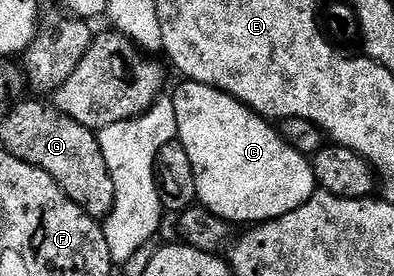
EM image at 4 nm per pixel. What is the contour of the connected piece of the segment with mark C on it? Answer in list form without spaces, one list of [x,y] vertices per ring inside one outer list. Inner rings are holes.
[[[184,80],[181,83],[176,91],[171,91],[170,97],[178,116],[176,137],[182,148],[186,148],[186,156],[190,156],[190,164],[194,168],[199,205],[229,224],[259,224],[286,216],[312,199],[318,187],[311,161],[299,154],[269,119],[261,118],[247,104],[226,92],[197,82]]]

